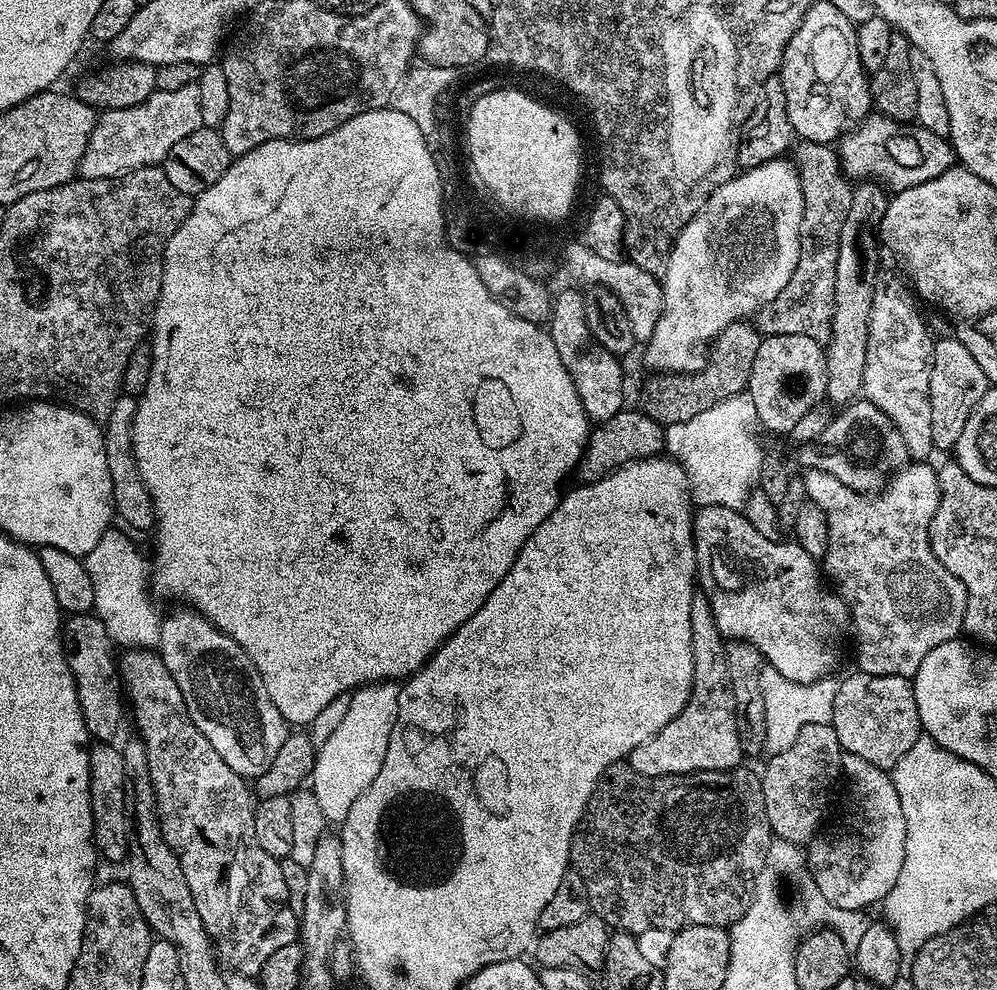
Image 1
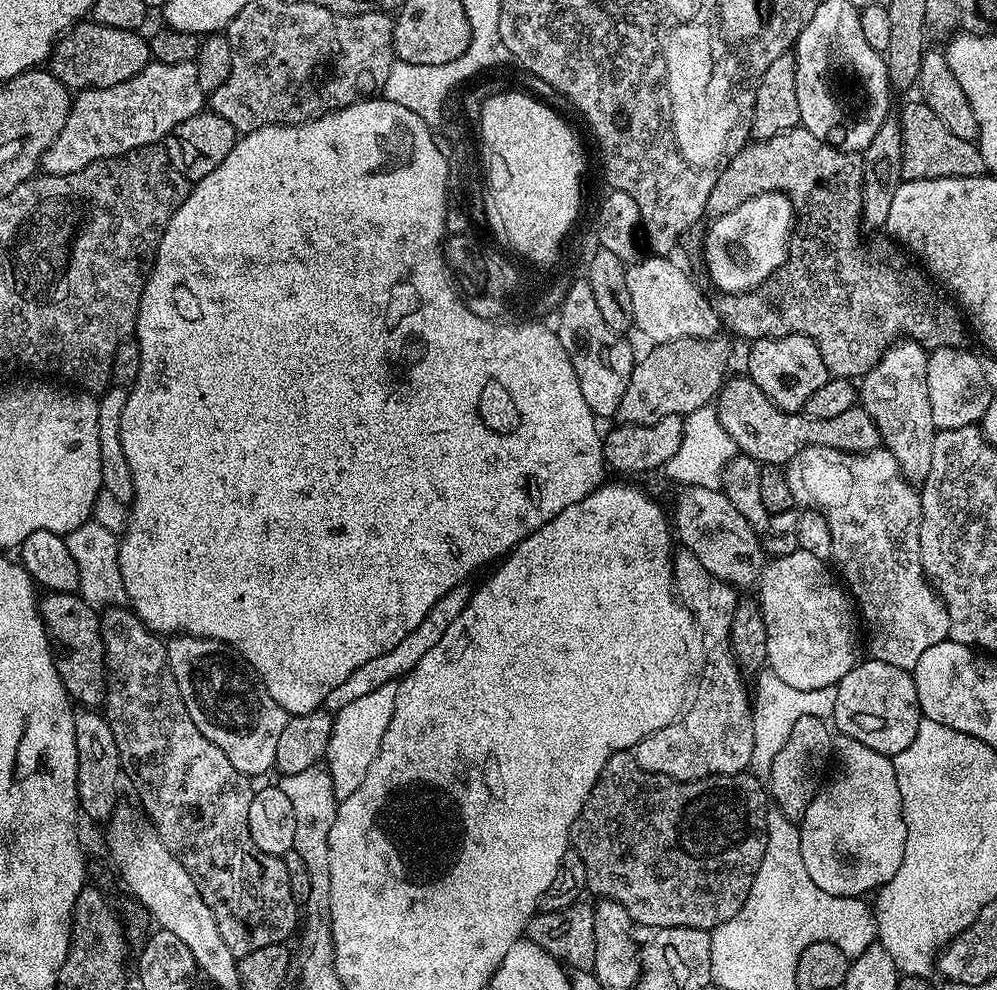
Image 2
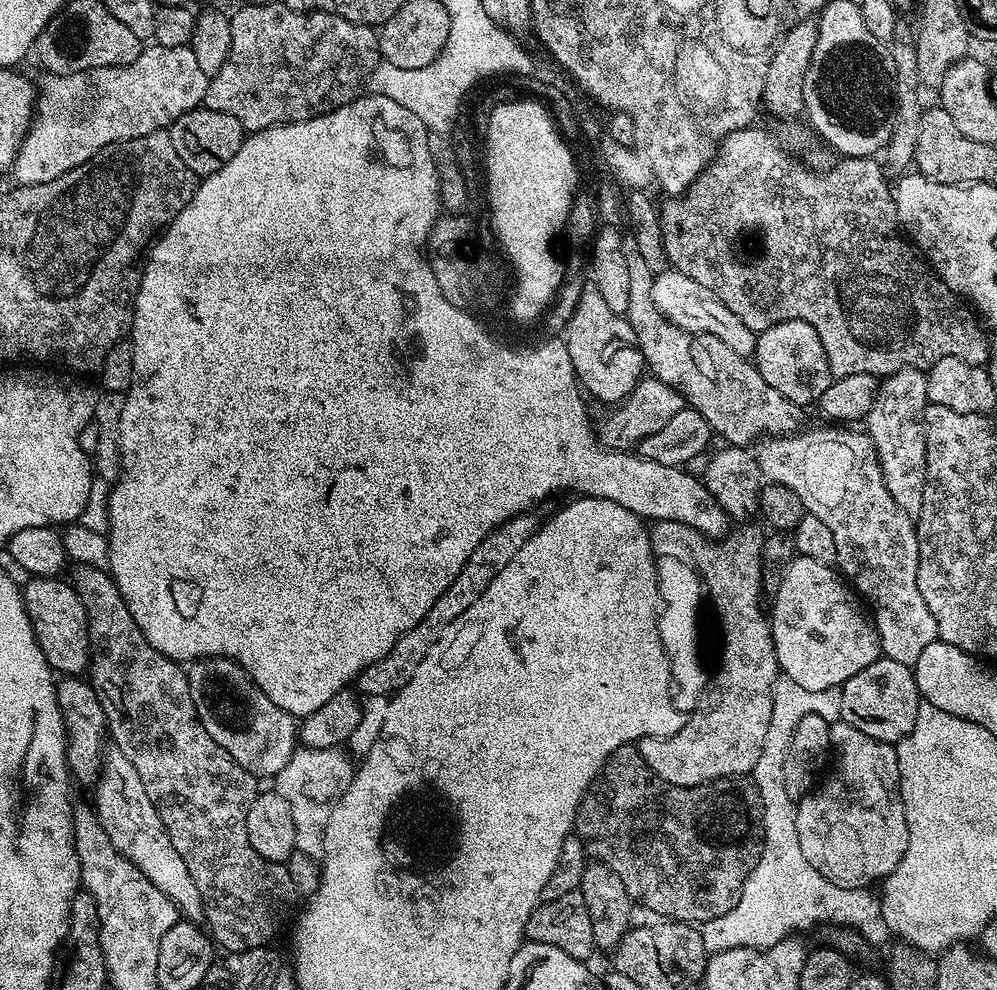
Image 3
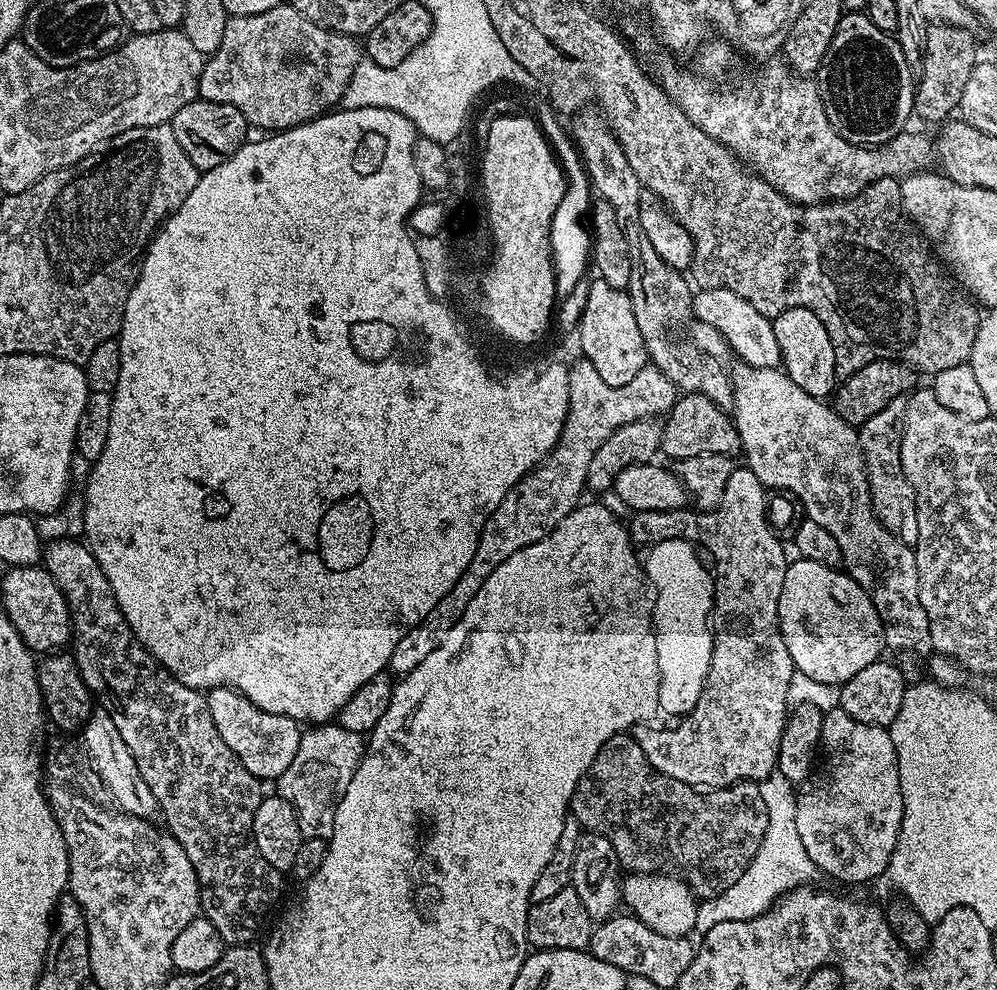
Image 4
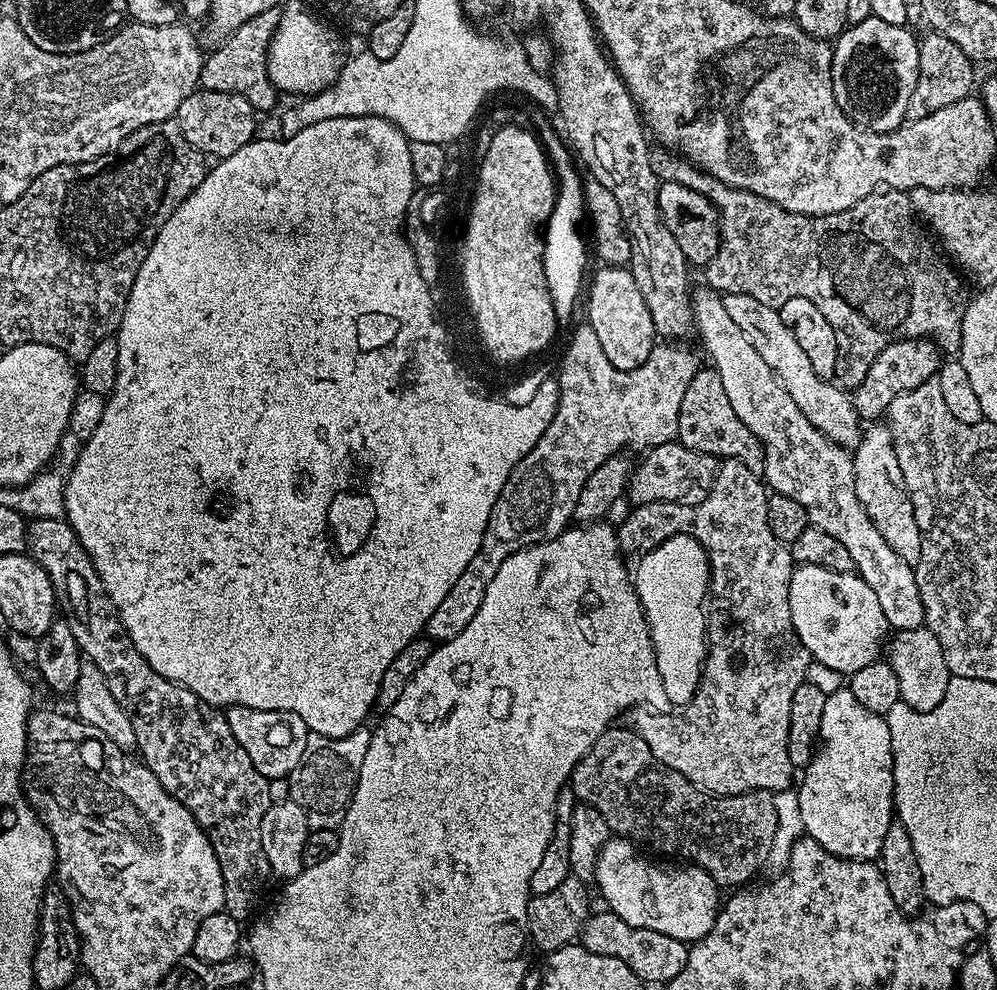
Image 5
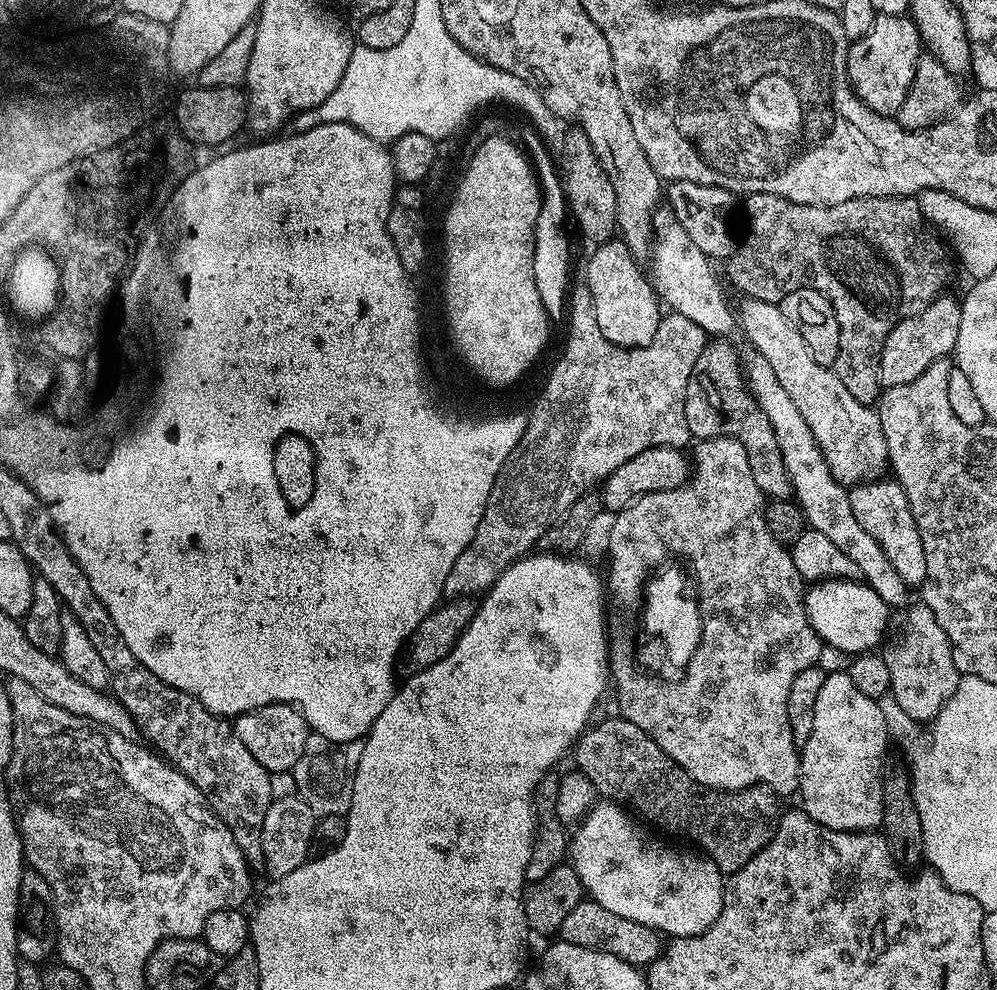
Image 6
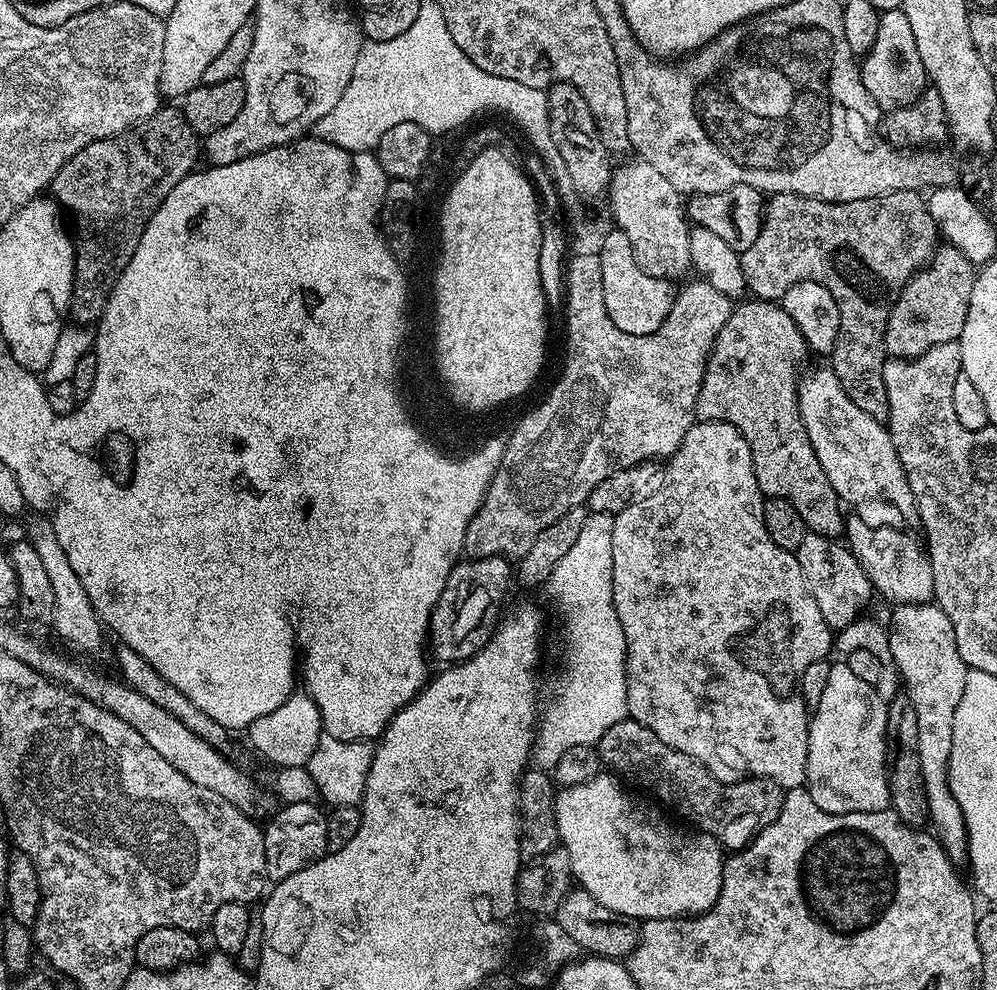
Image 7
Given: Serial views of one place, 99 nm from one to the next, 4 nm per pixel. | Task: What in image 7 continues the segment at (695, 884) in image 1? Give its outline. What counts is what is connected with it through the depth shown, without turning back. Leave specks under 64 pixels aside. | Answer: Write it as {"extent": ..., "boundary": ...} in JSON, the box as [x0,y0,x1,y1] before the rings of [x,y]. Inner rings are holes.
{"extent":[598,718,785,850],"boundary":[[[625,718],[622,722],[610,726],[610,730],[602,734],[598,751],[601,765],[609,773],[615,774],[621,781],[629,780],[648,792],[656,792],[662,803],[669,804],[682,819],[689,820],[693,829],[713,836],[725,850],[745,848],[763,828],[774,823],[784,808],[785,789],[779,788],[774,781],[761,776],[750,776],[728,784],[724,780],[714,778],[694,758],[682,754],[682,750],[674,750],[674,746],[662,742],[662,738],[654,734],[654,730],[646,730],[646,726],[631,718]]]}

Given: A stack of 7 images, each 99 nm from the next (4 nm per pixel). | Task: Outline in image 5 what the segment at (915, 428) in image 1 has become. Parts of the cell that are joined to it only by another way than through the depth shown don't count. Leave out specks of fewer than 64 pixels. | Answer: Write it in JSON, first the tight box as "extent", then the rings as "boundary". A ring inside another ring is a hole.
{"extent":[852,422,922,566],"boundary":[[[872,422],[863,429],[860,441],[854,449],[852,465],[856,471],[854,494],[858,494],[858,502],[862,502],[870,522],[874,522],[878,534],[882,534],[882,538],[890,542],[890,550],[894,550],[898,558],[915,566],[922,554],[922,534],[914,518],[914,506],[908,497],[908,487],[894,454],[892,432],[887,423]]]}

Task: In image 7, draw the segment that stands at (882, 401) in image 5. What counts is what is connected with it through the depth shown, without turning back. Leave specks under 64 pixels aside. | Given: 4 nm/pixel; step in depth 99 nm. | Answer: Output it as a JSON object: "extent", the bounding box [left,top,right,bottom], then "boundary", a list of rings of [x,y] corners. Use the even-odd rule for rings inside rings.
{"extent":[883,246,977,360],"boundary":[[[951,246],[937,247],[932,259],[912,277],[912,281],[905,286],[898,302],[892,307],[892,317],[888,319],[883,339],[885,353],[898,360],[913,360],[915,356],[926,354],[926,350],[934,346],[942,346],[942,342],[959,341],[962,326],[966,326],[966,310],[970,310],[970,294],[974,290],[977,271],[977,265],[971,264],[962,250]]]}

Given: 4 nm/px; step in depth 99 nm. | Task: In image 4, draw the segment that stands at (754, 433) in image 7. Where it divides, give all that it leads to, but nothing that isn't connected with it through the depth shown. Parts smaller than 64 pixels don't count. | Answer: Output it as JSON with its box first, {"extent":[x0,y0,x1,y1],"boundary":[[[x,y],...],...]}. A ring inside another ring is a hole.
{"extent":[659,392,741,462],"boundary":[[[700,392],[681,395],[674,407],[666,413],[663,421],[663,440],[659,451],[669,456],[672,462],[686,458],[698,458],[702,454],[718,454],[731,457],[741,451],[740,436],[735,421],[729,413],[719,408],[710,398]]]}

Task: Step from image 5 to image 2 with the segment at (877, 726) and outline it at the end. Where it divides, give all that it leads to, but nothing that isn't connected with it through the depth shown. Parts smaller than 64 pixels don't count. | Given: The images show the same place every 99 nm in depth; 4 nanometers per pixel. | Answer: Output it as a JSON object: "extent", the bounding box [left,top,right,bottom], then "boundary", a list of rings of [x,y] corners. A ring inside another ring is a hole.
{"extent":[798,734,906,897],"boundary":[[[839,734],[833,735],[832,754],[836,777],[832,781],[829,779],[821,787],[815,798],[810,802],[810,806],[806,806],[806,814],[800,817],[798,821],[800,853],[802,854],[802,862],[806,862],[806,870],[814,882],[814,886],[818,886],[818,890],[826,890],[826,894],[834,894],[835,896],[863,897],[868,894],[864,892],[870,891],[869,893],[871,893],[873,890],[879,890],[884,887],[886,882],[890,882],[890,878],[894,878],[894,874],[898,874],[898,866],[902,866],[902,858],[906,854],[906,822],[904,821],[904,811],[902,810],[902,798],[898,790],[898,778],[894,774],[892,757],[886,754],[878,754],[878,750],[870,750],[870,746],[865,746],[862,742],[858,742],[858,738],[850,738]]]}

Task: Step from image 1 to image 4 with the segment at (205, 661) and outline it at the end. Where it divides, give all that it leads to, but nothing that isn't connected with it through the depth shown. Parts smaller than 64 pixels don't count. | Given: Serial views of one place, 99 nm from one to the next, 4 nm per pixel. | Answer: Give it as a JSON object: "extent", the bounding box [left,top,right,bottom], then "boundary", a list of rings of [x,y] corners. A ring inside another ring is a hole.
{"extent":[206,688,302,781],"boundary":[[[209,688],[206,695],[210,706],[210,718],[214,718],[214,726],[218,726],[218,734],[222,734],[222,742],[226,742],[226,746],[230,746],[230,750],[234,750],[238,762],[242,762],[242,766],[246,766],[246,770],[250,770],[250,774],[254,774],[257,780],[275,781],[282,774],[282,770],[286,770],[286,766],[290,766],[290,762],[294,762],[294,754],[298,754],[298,742],[302,731],[301,725],[297,721],[282,714],[270,714],[266,710],[254,706],[254,702],[250,702],[250,698],[246,698],[233,688]]]}

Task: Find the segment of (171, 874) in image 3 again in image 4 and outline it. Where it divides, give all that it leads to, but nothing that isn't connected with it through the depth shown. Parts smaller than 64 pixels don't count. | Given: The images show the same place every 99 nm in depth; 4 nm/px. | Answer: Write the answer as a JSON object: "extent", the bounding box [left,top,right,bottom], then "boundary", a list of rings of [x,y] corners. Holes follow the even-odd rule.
{"extent":[82,708,157,818],"boundary":[[[98,708],[92,713],[82,729],[82,737],[86,744],[86,752],[90,758],[90,764],[95,774],[102,780],[108,788],[115,802],[121,807],[123,813],[141,818],[150,818],[157,813],[156,799],[153,791],[142,778],[138,771],[137,760],[126,746],[122,739],[122,734],[118,731],[118,726],[110,718],[107,711]]]}

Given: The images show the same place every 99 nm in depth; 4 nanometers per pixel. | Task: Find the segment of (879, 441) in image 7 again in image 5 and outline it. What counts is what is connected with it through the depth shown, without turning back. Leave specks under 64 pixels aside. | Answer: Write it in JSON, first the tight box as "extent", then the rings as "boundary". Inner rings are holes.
{"extent":[722,293,862,449],"boundary":[[[725,293],[722,299],[724,309],[730,318],[734,319],[734,324],[742,330],[747,341],[770,366],[787,394],[802,410],[802,414],[839,448],[855,449],[862,435],[862,421],[853,405],[851,395],[833,381],[814,373],[810,358],[803,353],[802,346],[799,346],[794,339],[794,334],[791,334],[789,328],[782,322],[779,311],[759,302],[752,295]]]}

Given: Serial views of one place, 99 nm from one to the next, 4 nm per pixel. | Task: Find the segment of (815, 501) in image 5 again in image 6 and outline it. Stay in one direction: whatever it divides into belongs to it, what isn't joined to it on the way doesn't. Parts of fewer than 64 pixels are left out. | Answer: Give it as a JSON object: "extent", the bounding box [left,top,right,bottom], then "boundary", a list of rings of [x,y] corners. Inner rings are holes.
{"extent":[650,206,910,606],"boundary":[[[660,206],[655,211],[654,217],[654,235],[651,238],[651,251],[650,251],[650,261],[652,260],[652,272],[650,268],[650,279],[652,281],[653,288],[656,289],[656,295],[660,297],[661,301],[665,305],[668,304],[673,313],[677,316],[685,316],[686,318],[690,318],[692,322],[699,326],[699,328],[703,329],[706,334],[712,334],[712,332],[720,332],[716,334],[728,334],[724,332],[728,332],[732,328],[732,314],[734,318],[734,312],[728,309],[728,304],[724,301],[724,292],[720,289],[720,284],[716,281],[716,272],[711,268],[713,265],[710,263],[710,258],[706,254],[702,254],[702,250],[698,250],[698,246],[694,246],[694,242],[690,242],[690,234],[686,234],[686,230],[683,226],[680,225],[680,221],[676,219],[675,211],[671,207],[668,206]],[[776,394],[760,396],[758,404],[772,425],[788,471],[788,480],[792,483],[794,499],[804,511],[805,521],[814,530],[822,530],[822,534],[826,534],[826,538],[830,538],[830,542],[834,542],[846,558],[852,559],[854,566],[858,566],[863,583],[871,586],[882,602],[890,606],[907,605],[910,585],[894,570],[894,566],[890,566],[890,560],[882,554],[882,546],[878,546],[878,542],[874,542],[874,538],[858,526],[858,518],[854,518],[854,510],[850,510],[848,488],[836,481],[834,474],[830,474],[830,466],[826,466],[822,450],[818,442],[814,442],[814,434],[794,402],[786,395]]]}

